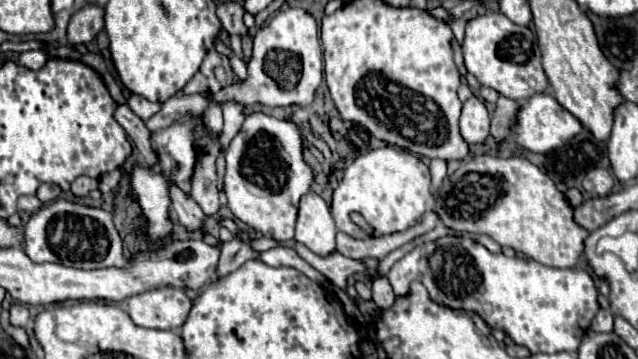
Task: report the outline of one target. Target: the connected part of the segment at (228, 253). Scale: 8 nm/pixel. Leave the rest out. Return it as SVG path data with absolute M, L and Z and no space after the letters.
M241 232L241 236L233 238L231 242L225 242L221 246L221 256L219 256L219 266L215 276L227 276L231 272L235 272L241 264L245 264L247 260L253 260L257 254L251 250L249 246L249 236L245 232Z

